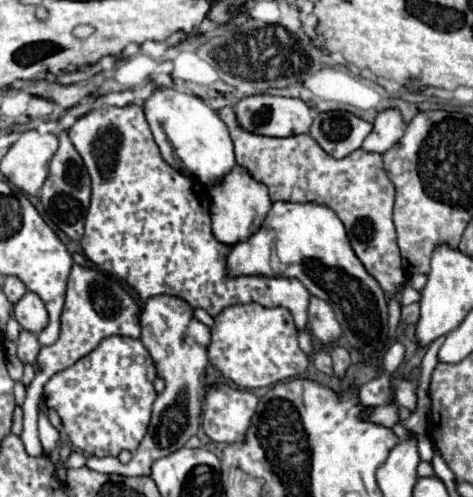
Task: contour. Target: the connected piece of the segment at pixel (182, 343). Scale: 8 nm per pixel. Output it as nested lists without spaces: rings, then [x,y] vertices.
[[[153,296],[147,300],[141,312],[141,342],[155,360],[157,374],[165,380],[165,390],[153,402],[153,418],[145,438],[141,440],[137,452],[129,464],[121,464],[117,458],[87,458],[87,466],[103,474],[121,476],[151,476],[151,466],[155,460],[173,454],[183,448],[185,442],[197,434],[201,406],[205,400],[205,366],[207,366],[207,346],[211,332],[205,324],[193,318],[193,308],[173,296]]]

